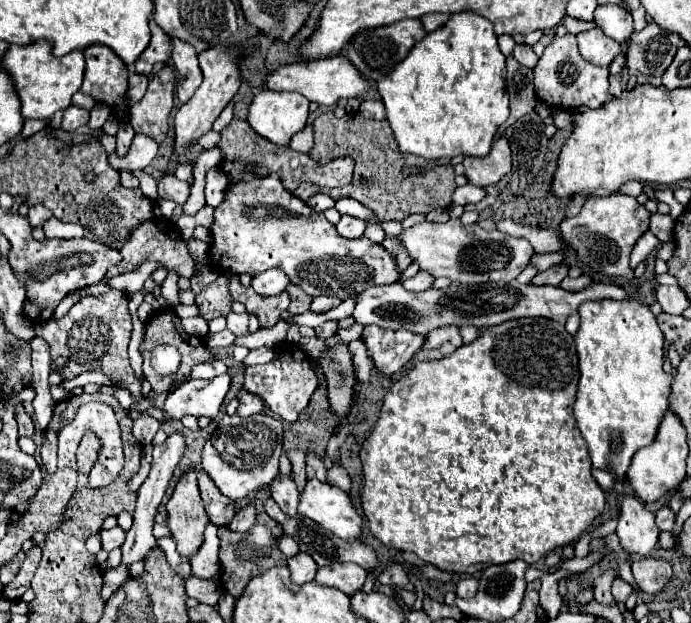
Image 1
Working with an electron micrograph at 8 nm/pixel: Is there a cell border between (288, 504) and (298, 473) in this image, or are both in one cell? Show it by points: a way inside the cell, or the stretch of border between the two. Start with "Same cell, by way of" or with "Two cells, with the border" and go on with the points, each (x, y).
Two cells, with the border (291, 475), (300, 494)

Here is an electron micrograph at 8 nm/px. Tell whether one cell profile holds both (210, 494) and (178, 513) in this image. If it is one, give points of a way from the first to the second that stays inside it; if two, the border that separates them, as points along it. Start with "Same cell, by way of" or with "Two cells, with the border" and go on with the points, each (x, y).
Two cells, with the border (197, 469), (199, 491), (201, 494), (201, 499), (205, 511), (209, 516), (210, 522)

